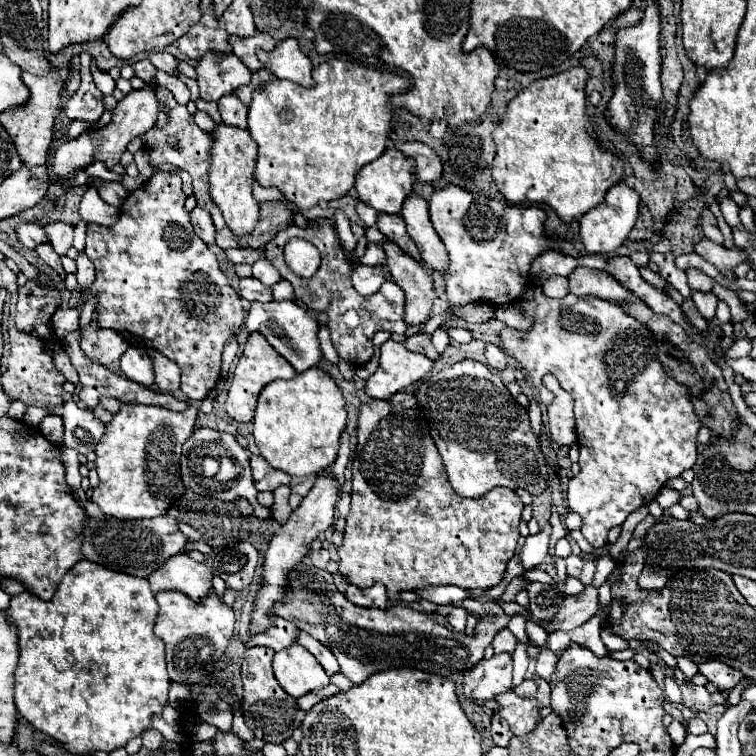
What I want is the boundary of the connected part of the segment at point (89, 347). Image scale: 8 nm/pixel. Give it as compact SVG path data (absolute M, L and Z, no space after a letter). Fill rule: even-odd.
M89 325L81 329L81 349L95 363L113 363L125 353L129 343L113 329L97 329Z

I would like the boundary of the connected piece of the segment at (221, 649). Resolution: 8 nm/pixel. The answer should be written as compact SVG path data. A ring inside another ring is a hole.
M163 589L155 595L159 603L159 615L155 621L155 635L165 641L167 669L171 681L193 685L203 683L213 673L217 661L225 655L225 647L235 631L235 611L219 599L215 589L207 593L201 603L195 603L177 589Z

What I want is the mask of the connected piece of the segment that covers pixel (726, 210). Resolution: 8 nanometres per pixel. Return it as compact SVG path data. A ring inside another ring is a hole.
M731 197L721 199L721 213L723 213L727 225L739 225L741 223L739 221L739 207Z

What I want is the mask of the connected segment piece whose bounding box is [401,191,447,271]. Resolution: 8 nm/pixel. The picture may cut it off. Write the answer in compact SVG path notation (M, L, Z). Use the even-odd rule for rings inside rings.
M411 193L401 209L401 217L407 225L407 233L419 247L423 261L437 271L445 271L447 267L447 251L443 249L443 241L435 233L429 219L429 205L419 193Z

